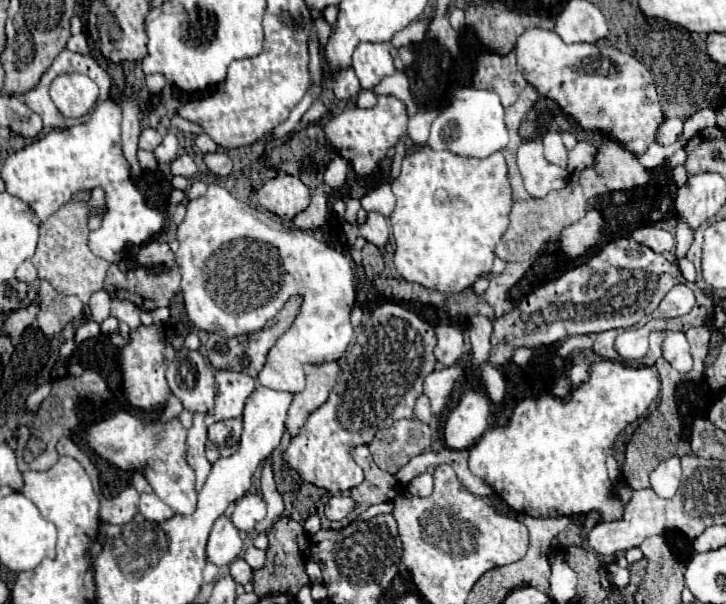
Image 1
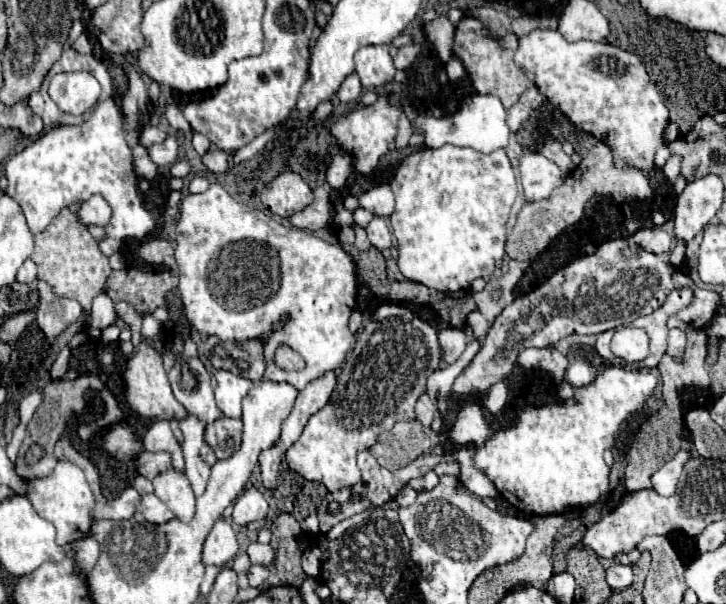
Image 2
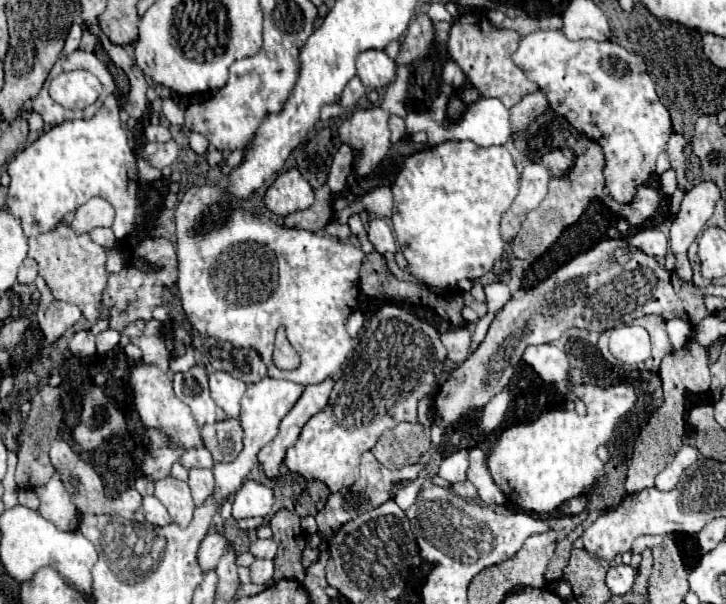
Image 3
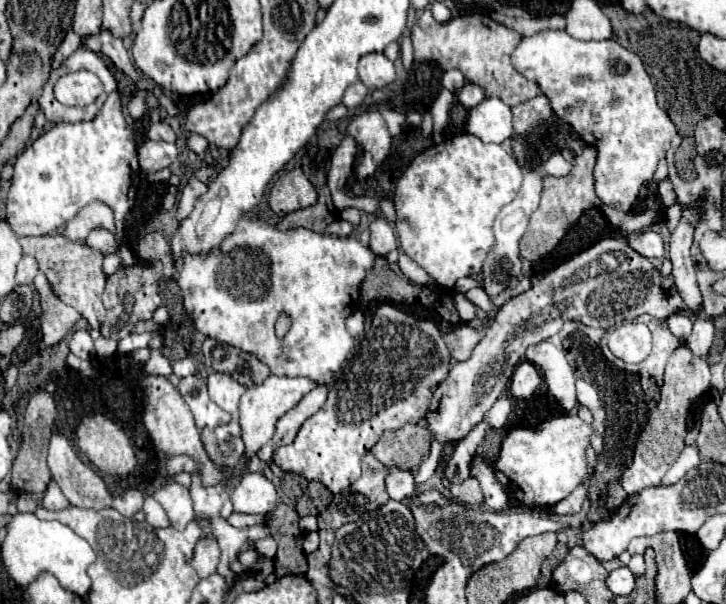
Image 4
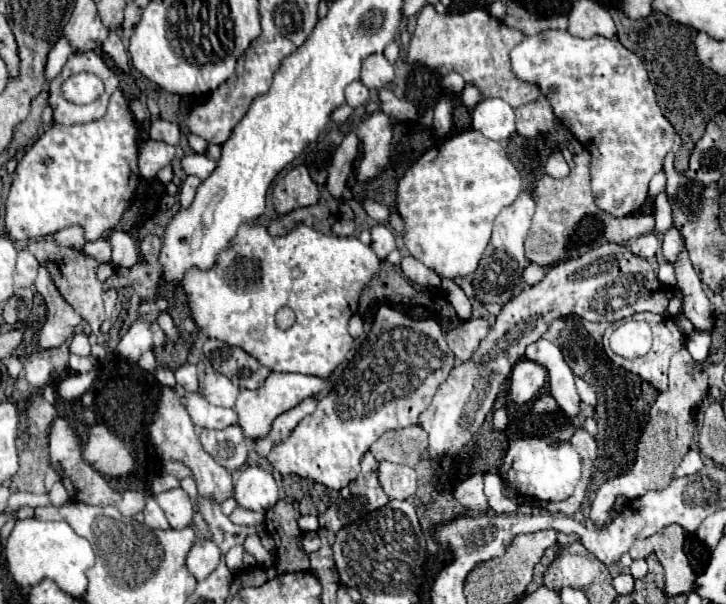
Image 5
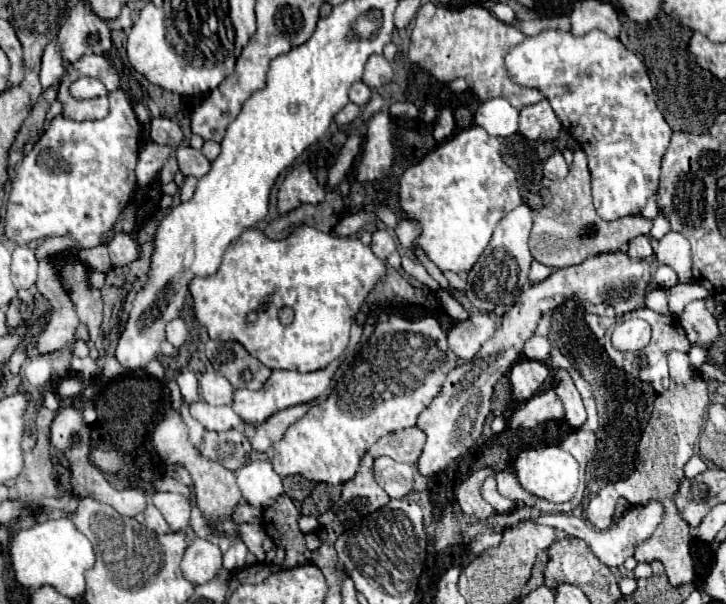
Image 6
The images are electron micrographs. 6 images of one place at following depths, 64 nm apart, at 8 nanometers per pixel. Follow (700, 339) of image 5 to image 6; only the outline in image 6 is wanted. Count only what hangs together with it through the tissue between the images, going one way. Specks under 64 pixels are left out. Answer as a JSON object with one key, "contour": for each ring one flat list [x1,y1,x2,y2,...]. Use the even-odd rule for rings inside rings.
{"contour":[[692,344,688,356,690,356,692,368,700,368,700,366,706,362,706,348,700,346,700,344]]}

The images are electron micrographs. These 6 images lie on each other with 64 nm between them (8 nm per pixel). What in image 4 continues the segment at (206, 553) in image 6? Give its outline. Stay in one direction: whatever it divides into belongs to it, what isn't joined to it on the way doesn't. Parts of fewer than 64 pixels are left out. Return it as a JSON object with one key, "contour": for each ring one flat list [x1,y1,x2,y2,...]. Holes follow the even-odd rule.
{"contour":[[202,538,196,544,194,558,192,558,192,566,196,568,198,576,200,578,206,578,206,576,214,574,216,572,216,566,218,566,218,560,220,560,218,540,216,538]]}

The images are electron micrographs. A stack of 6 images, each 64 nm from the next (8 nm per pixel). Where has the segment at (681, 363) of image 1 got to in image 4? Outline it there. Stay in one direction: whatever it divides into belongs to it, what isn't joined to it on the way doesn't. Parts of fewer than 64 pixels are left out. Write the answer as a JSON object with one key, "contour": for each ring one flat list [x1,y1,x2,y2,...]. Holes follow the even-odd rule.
{"contour":[[676,314,676,316,668,318,668,328,684,344,686,338,690,336,690,332,692,332,692,320,688,320,686,316,678,316]]}

